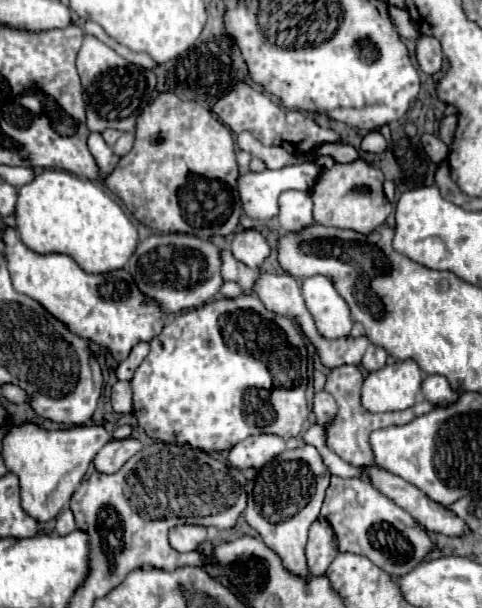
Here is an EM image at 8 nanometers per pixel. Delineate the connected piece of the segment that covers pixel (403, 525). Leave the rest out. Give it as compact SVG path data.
M332 476L322 504L322 516L330 522L340 552L366 556L394 578L412 572L436 548L428 532L406 510L396 506L370 482L360 478Z

